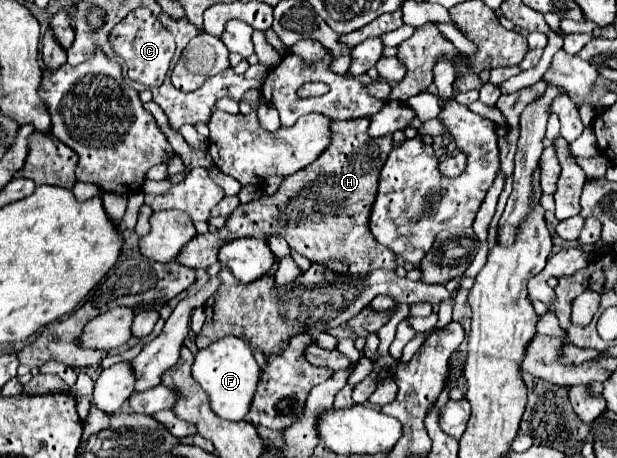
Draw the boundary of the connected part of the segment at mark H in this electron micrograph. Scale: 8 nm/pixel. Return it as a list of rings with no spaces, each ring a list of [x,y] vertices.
[[[369,119],[333,121],[331,149],[325,149],[319,155],[319,161],[313,161],[307,165],[307,169],[299,169],[299,173],[285,177],[273,195],[239,205],[219,231],[197,235],[187,249],[179,253],[177,261],[191,269],[207,269],[209,265],[217,263],[219,249],[227,241],[241,237],[269,241],[271,237],[281,237],[293,251],[311,259],[313,263],[329,267],[335,273],[367,275],[375,269],[395,271],[395,253],[379,245],[369,227],[371,209],[377,199],[379,171],[393,149],[393,139],[371,139],[367,135],[367,125]]]

